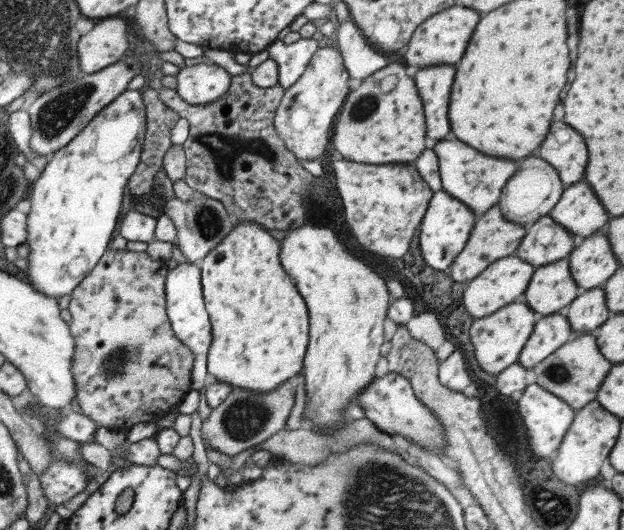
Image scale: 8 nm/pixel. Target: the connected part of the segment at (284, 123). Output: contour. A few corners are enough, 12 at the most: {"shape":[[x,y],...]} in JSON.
{"shape":[[317,48],[273,127],[316,160],[349,93],[341,54]]}

